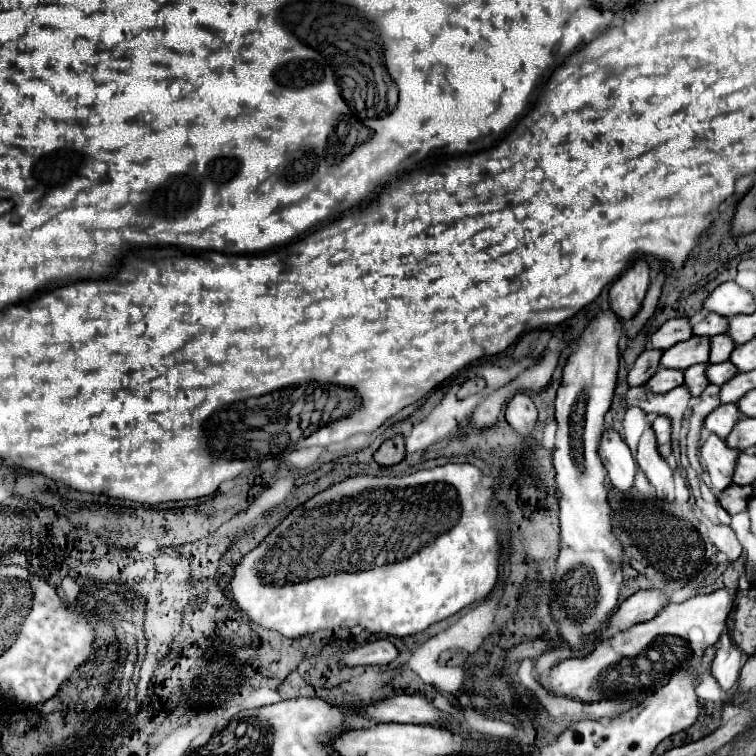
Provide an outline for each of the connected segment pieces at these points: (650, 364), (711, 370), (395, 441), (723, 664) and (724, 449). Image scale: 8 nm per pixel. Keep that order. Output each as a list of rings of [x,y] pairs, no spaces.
[[[645,349],[645,351],[637,357],[635,365],[631,367],[631,371],[629,371],[629,375],[627,375],[629,387],[645,385],[647,379],[651,379],[651,377],[655,375],[655,371],[657,371],[657,367],[659,367],[661,355],[663,355],[663,351],[659,351],[659,349]]]
[[[725,361],[725,363],[717,363],[717,365],[707,365],[707,379],[709,379],[709,383],[713,383],[713,385],[723,385],[723,383],[727,383],[733,375],[737,373],[737,367],[731,363],[731,361]]]
[[[395,435],[391,439],[387,439],[377,451],[375,451],[375,461],[379,465],[397,465],[401,463],[405,457],[405,445],[403,445],[403,437]]]
[[[731,647],[729,651],[717,649],[717,655],[711,665],[711,675],[717,679],[717,683],[721,685],[723,691],[729,691],[737,683],[743,661],[745,661],[745,657],[737,647]]]
[[[709,435],[709,439],[701,447],[701,457],[705,459],[707,473],[711,477],[711,489],[713,493],[723,491],[731,485],[731,475],[735,467],[735,459],[741,451],[729,449],[723,439],[717,435]]]

